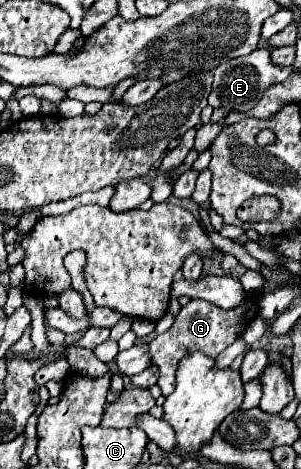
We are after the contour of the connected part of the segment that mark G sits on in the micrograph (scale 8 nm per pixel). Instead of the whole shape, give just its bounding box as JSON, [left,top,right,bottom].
[149,296,257,396]

